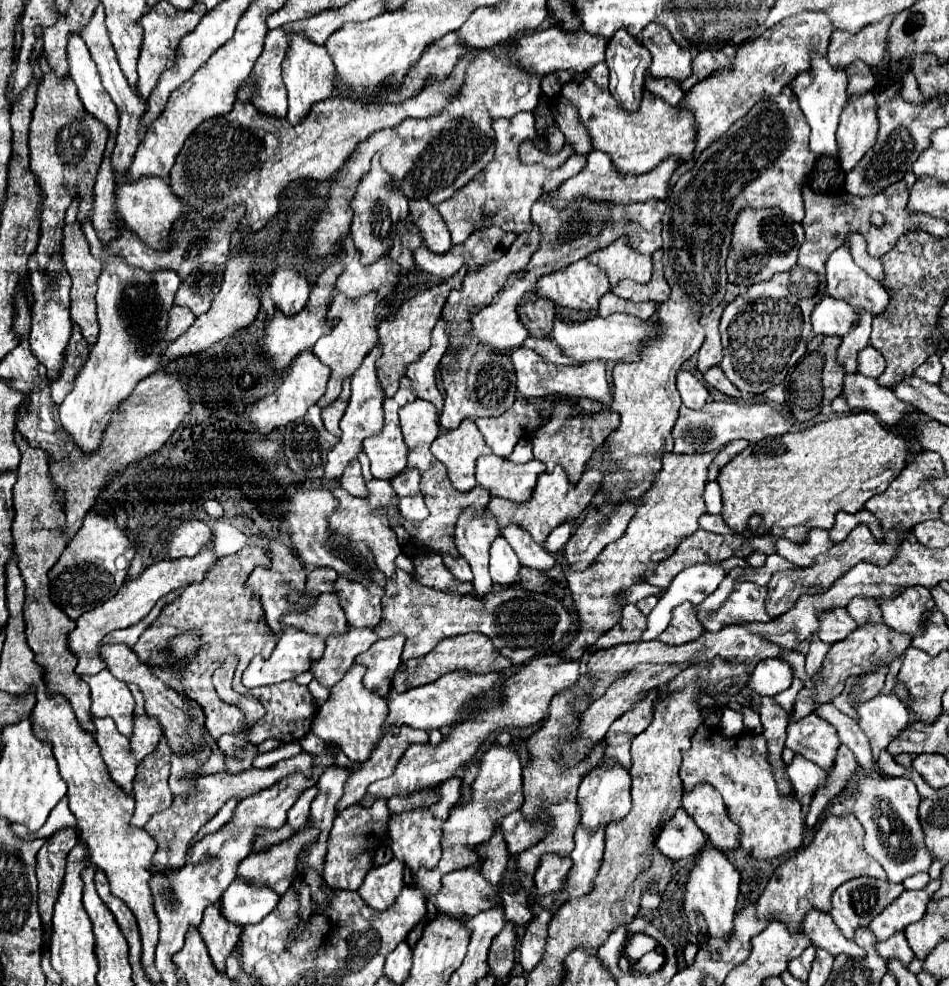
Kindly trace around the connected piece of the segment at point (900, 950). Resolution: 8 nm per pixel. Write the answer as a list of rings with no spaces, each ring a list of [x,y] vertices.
[[[896,933],[896,937],[890,937],[888,941],[878,943],[876,947],[878,947],[878,953],[884,959],[898,959],[904,965],[908,965],[914,959],[914,953],[912,953],[912,949],[910,949],[904,933]]]

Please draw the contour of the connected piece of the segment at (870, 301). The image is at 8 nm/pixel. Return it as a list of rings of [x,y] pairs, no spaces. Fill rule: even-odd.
[[[846,245],[830,255],[826,263],[826,279],[826,291],[830,297],[842,299],[856,309],[870,311],[874,317],[886,311],[890,295],[854,263]]]

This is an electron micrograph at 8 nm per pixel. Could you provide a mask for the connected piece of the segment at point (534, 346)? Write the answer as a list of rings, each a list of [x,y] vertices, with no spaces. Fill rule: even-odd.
[[[528,337],[528,339],[524,341],[524,347],[536,351],[540,357],[544,357],[546,361],[552,361],[552,363],[562,363],[562,365],[580,365],[580,363],[576,363],[574,359],[566,357],[566,355],[560,351],[560,347],[556,347],[554,341],[548,341],[548,339],[540,341],[540,339],[532,339],[532,337]]]

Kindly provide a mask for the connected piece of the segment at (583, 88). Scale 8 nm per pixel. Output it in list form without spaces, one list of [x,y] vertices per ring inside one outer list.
[[[605,62],[592,67],[582,81],[572,79],[562,87],[560,97],[572,101],[580,111],[580,121],[588,127],[594,149],[610,153],[614,165],[624,175],[640,175],[654,169],[664,157],[676,155],[682,161],[694,157],[696,123],[694,115],[678,105],[670,105],[650,91],[644,91],[642,107],[636,113],[626,113],[612,101],[608,88],[609,70]]]

